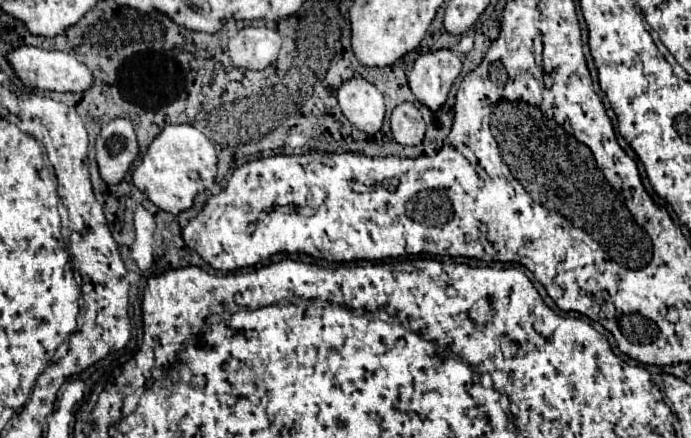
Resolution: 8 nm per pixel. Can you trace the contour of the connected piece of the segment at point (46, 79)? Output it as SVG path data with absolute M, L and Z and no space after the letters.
M23 46L23 50L11 50L7 56L13 70L21 78L23 84L41 88L41 90L53 90L53 92L83 92L95 84L95 76L91 70L79 62L75 56L67 52L57 52L57 50L39 50L35 46Z

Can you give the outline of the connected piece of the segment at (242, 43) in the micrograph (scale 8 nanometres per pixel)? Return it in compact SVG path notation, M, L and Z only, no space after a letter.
M263 26L241 28L229 40L229 56L237 68L263 70L271 66L281 50L281 36Z

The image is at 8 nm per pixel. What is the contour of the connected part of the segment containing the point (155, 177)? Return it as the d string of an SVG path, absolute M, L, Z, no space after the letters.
M167 124L151 142L141 164L133 170L133 184L161 210L179 214L193 206L199 192L213 186L217 176L217 152L209 138L191 124Z

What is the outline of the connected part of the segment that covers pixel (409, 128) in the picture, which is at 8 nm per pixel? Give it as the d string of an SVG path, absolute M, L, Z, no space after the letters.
M403 102L391 114L391 132L399 144L419 146L425 136L425 120L411 102Z

